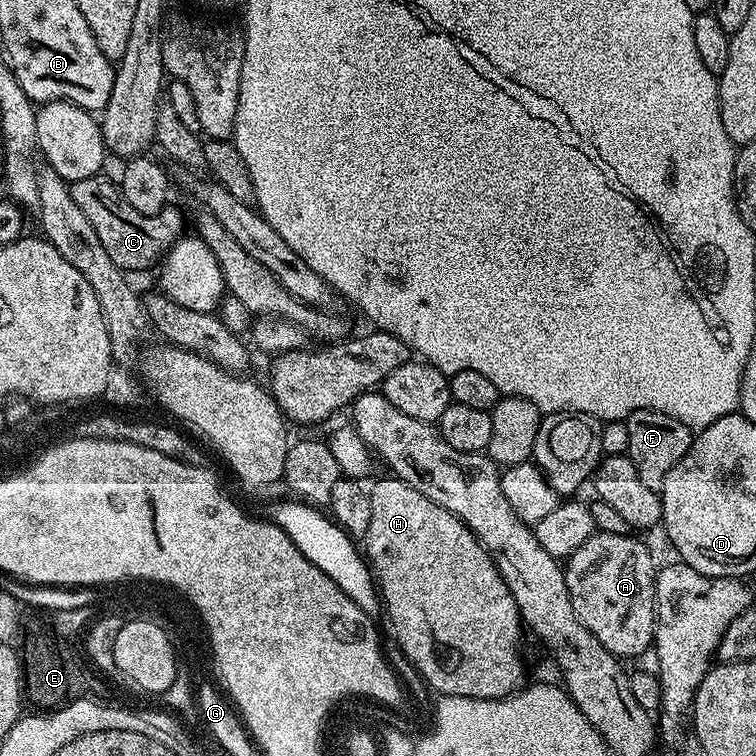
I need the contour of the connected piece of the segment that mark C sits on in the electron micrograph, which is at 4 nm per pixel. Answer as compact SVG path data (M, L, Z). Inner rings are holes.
M101 174L71 181L72 197L78 204L78 210L82 210L82 214L86 214L90 221L90 226L94 226L114 266L118 266L126 274L133 274L132 272L140 272L151 264L152 267L159 265L164 259L164 253L172 248L172 243L185 235L183 214L173 206L166 206L153 216L138 214L138 210L134 210L134 206L124 200L119 187L113 181L111 184L106 176Z

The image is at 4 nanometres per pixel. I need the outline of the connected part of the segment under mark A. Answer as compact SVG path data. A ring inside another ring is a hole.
M595 531L590 539L578 549L574 555L567 557L566 563L563 565L564 577L566 578L566 590L570 594L570 602L574 602L574 614L578 614L578 618L582 622L582 626L586 626L586 630L590 630L590 634L594 634L594 638L598 638L598 642L602 642L602 646L606 651L617 658L625 658L624 656L640 656L644 651L653 647L656 639L656 574L658 564L652 561L652 556L648 553L648 548L640 540L635 540L632 534L612 534Z

